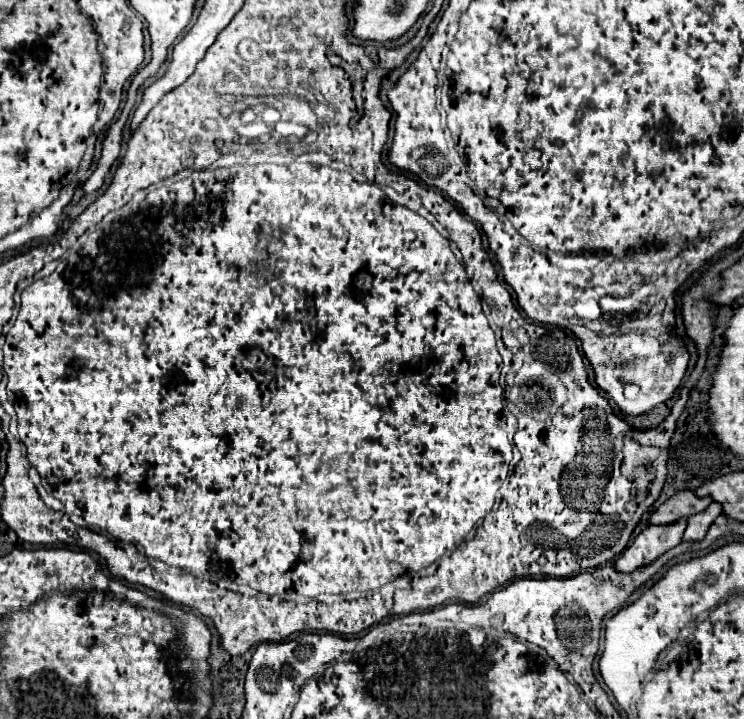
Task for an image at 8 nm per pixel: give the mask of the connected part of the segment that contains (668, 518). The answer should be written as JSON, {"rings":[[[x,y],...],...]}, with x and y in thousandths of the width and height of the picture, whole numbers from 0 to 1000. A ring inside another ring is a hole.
{"rings":[[[917,682],[909,690],[898,693],[876,718],[874,718],[874,729],[879,732],[890,732],[890,729],[906,729],[914,720],[927,720],[944,709],[949,709],[954,701],[952,693],[938,693],[933,684],[927,682]]]}

